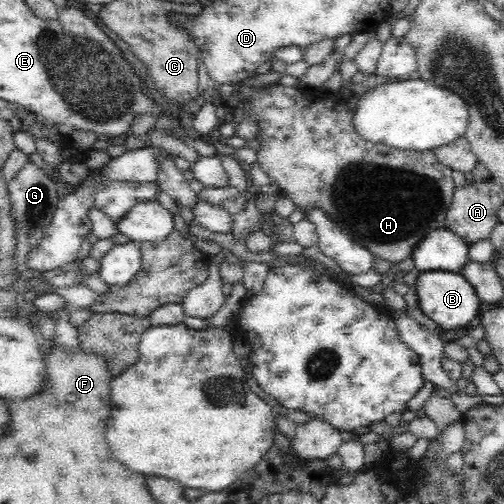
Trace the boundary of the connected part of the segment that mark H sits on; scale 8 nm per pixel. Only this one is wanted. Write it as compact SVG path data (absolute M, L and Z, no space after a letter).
M271 83L260 86L263 94L255 100L248 101L250 108L245 111L248 115L245 117L253 117L258 124L258 142L259 146L256 150L257 159L262 170L268 174L271 182L277 184L277 188L285 192L285 195L291 202L291 208L301 212L319 208L325 212L325 215L336 225L342 229L354 242L374 253L378 259L388 260L393 263L399 263L401 260L411 256L414 246L428 234L428 232L436 229L444 229L446 226L446 214L452 202L452 196L455 191L454 181L452 180L452 169L442 164L435 155L433 150L422 152L406 152L406 150L398 150L398 148L390 148L386 144L374 144L358 135L358 131L354 129L354 112L348 109L348 100L339 94L322 94L323 90L310 90L310 88L296 88L296 86L282 86L278 83Z

